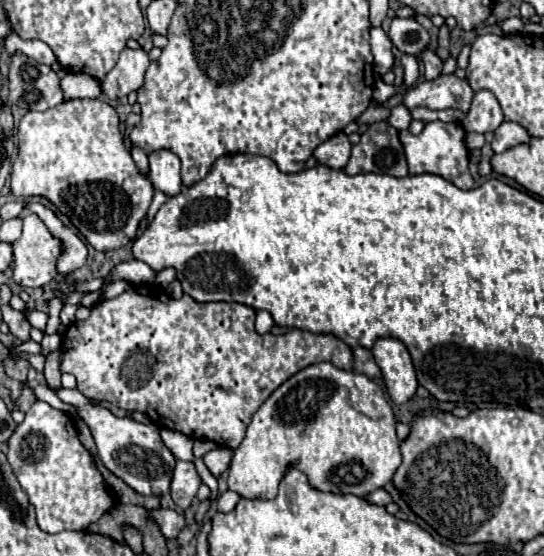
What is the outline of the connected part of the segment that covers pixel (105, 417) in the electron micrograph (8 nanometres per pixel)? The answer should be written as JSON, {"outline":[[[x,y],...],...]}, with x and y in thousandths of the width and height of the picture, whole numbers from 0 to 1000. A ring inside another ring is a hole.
{"outline":[[[108,696],[105,714],[116,725],[127,725],[142,736],[142,750],[167,772],[171,790],[178,797],[186,833],[233,872],[241,872],[259,890],[303,890],[311,887],[314,851],[322,840],[318,815],[300,800],[292,772],[278,764],[252,761],[237,750],[211,750],[200,736],[186,732],[178,721],[156,714],[145,700]]]}

